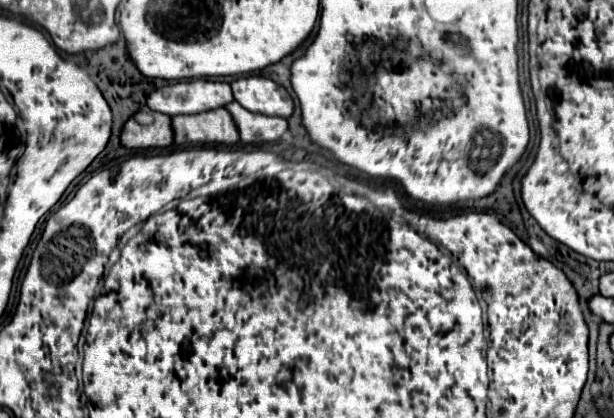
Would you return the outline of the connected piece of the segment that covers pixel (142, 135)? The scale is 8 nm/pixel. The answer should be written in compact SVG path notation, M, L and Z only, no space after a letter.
M148 106L142 108L142 112L150 114L154 118L152 124L144 126L138 124L134 118L130 118L122 130L122 144L126 148L164 148L174 142L174 130L172 130L172 118L168 114L160 114L150 110Z

